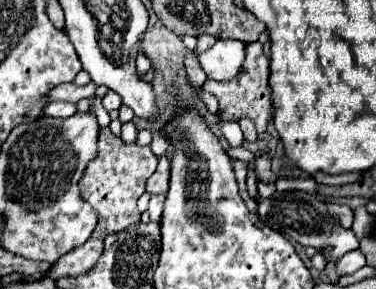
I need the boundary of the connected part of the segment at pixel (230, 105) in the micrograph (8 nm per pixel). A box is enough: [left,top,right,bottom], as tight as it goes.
[204,41,272,133]

